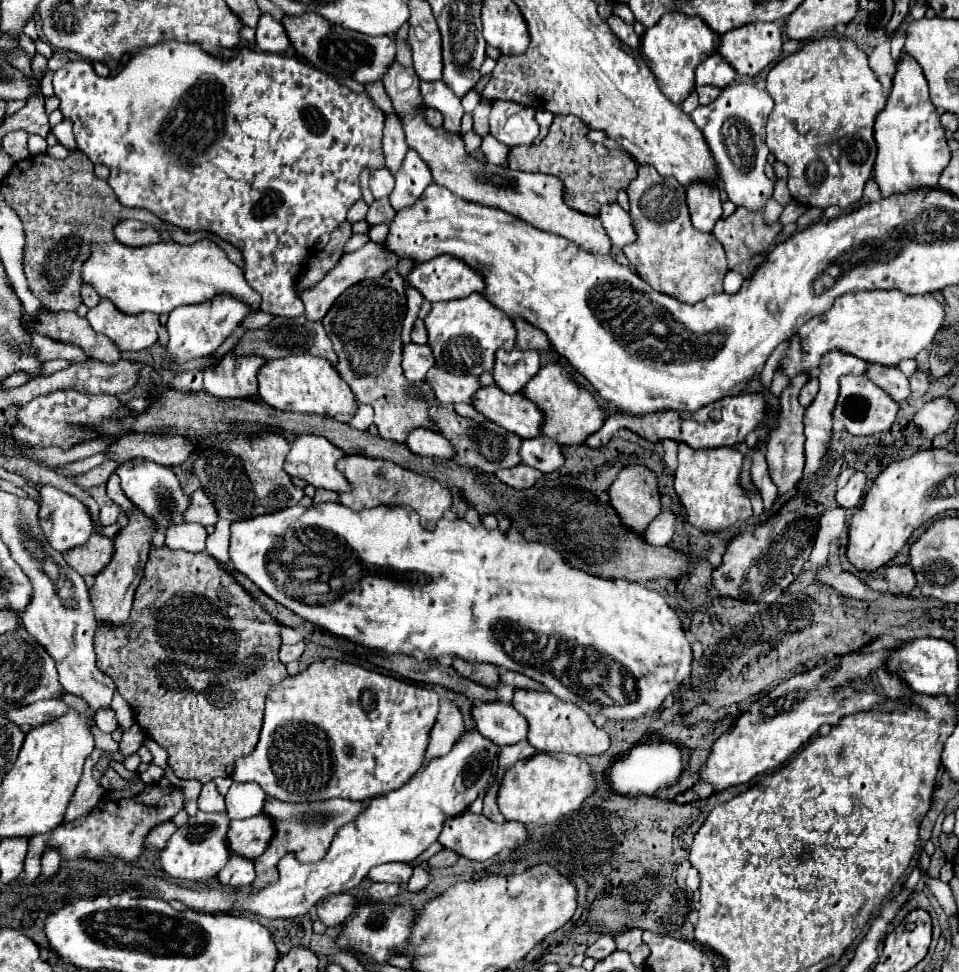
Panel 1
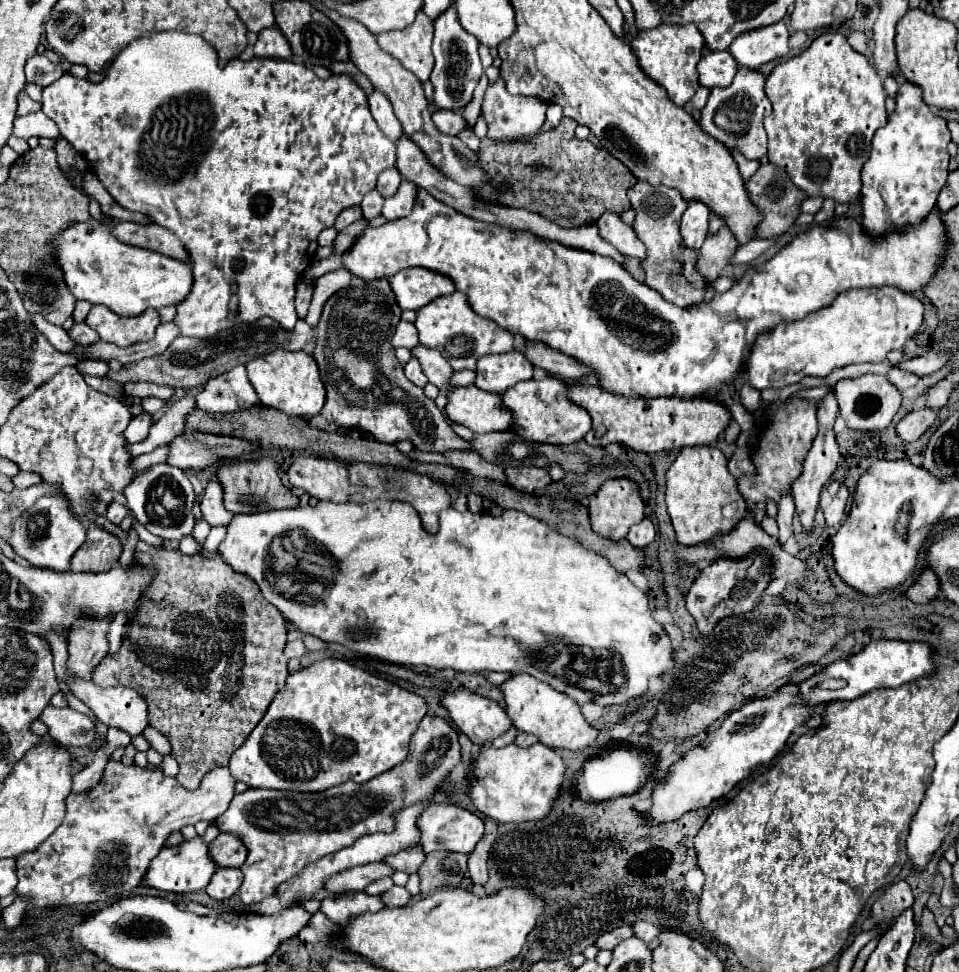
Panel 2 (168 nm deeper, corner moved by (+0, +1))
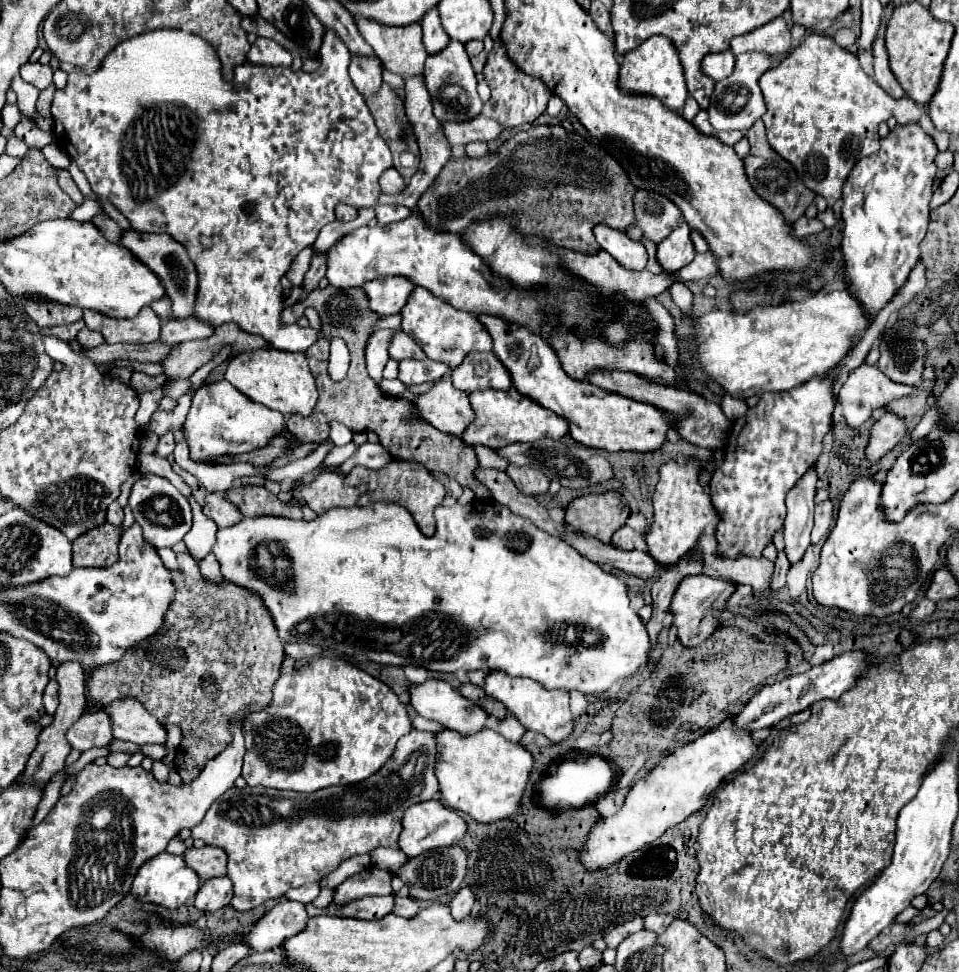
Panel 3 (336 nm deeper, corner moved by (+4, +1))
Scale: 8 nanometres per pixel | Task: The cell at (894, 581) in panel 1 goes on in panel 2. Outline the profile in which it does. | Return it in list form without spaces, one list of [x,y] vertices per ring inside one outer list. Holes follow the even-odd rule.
[[[925,569],[919,581],[907,591],[907,597],[913,603],[929,603],[939,595],[939,579],[933,569]]]

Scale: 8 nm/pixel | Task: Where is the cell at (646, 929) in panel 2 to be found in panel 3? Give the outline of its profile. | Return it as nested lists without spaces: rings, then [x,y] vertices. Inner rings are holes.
[[[649,915],[649,917],[645,917],[645,929],[661,935],[669,927],[671,921],[673,921],[671,915]]]

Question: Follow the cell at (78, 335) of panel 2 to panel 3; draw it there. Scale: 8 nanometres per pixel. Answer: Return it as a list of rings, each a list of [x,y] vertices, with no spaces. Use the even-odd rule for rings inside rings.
[[[83,327],[83,329],[77,333],[77,341],[81,343],[81,347],[97,347],[97,345],[103,343],[103,337],[101,337],[101,333]]]

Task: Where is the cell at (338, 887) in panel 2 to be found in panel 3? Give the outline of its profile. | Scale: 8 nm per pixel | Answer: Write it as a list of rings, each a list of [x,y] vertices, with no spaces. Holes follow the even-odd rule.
[[[315,881],[315,883],[305,883],[305,885],[297,887],[297,889],[291,889],[285,897],[291,899],[291,901],[301,901],[301,903],[307,905],[319,895],[319,891],[321,891],[321,883]]]

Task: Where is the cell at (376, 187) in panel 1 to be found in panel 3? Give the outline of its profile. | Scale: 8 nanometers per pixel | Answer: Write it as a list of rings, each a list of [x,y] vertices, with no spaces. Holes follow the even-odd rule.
[[[395,167],[387,169],[381,179],[379,179],[379,185],[381,185],[381,193],[387,193],[387,195],[397,195],[405,189],[405,179],[395,171]]]

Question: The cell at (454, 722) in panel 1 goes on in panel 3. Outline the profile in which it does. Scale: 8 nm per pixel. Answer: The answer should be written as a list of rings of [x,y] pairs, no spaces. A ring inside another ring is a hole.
[[[413,729],[399,739],[393,757],[369,779],[343,787],[325,787],[315,793],[279,791],[267,787],[231,787],[223,797],[219,797],[203,821],[193,829],[193,839],[203,839],[207,845],[215,845],[227,851],[229,865],[227,877],[235,885],[235,895],[231,899],[233,909],[247,911],[263,905],[269,899],[283,897],[289,889],[301,887],[305,883],[319,881],[333,873],[341,861],[371,853],[377,847],[397,847],[401,835],[401,817],[407,807],[421,801],[437,799],[439,781],[435,777],[437,765],[437,735],[431,731]]]

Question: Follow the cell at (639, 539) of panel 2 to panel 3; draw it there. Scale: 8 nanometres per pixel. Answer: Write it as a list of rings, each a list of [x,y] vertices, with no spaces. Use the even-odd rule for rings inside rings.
[[[623,525],[623,527],[613,535],[611,543],[613,543],[615,547],[619,547],[619,549],[629,551],[629,549],[635,549],[635,539],[637,539],[639,535],[641,535],[641,533],[637,533],[635,529],[631,529],[631,527]]]

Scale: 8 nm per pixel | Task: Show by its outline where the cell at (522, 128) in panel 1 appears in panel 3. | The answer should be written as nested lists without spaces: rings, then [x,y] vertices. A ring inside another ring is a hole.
[[[499,39],[495,41],[495,47],[493,47],[491,55],[487,57],[483,75],[485,75],[485,81],[487,81],[489,89],[491,89],[491,99],[483,105],[483,115],[489,117],[489,119],[495,119],[503,129],[529,125],[541,113],[545,113],[547,101],[551,97],[551,91],[541,81],[531,79],[523,71],[517,71],[515,65],[509,61],[509,57],[505,53],[505,47],[501,45]]]

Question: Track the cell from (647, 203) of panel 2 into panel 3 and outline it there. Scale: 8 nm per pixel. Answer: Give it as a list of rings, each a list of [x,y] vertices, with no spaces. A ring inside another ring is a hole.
[[[637,191],[633,197],[635,225],[643,231],[643,237],[659,243],[683,221],[681,211],[667,197],[653,191]]]

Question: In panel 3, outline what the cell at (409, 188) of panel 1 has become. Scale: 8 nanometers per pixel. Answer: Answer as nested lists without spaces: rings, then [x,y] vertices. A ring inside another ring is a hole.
[[[379,205],[377,209],[377,221],[381,225],[387,225],[387,223],[393,223],[393,221],[401,221],[405,219],[411,211],[403,205]]]

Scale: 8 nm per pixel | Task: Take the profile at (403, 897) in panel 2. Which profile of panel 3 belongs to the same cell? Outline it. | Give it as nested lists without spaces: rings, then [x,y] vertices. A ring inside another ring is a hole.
[[[395,895],[393,899],[395,899],[395,905],[393,905],[393,913],[395,913],[395,915],[413,917],[413,915],[417,915],[417,911],[421,909],[419,903],[417,903],[415,899],[411,899],[411,897],[399,897],[399,895]]]

